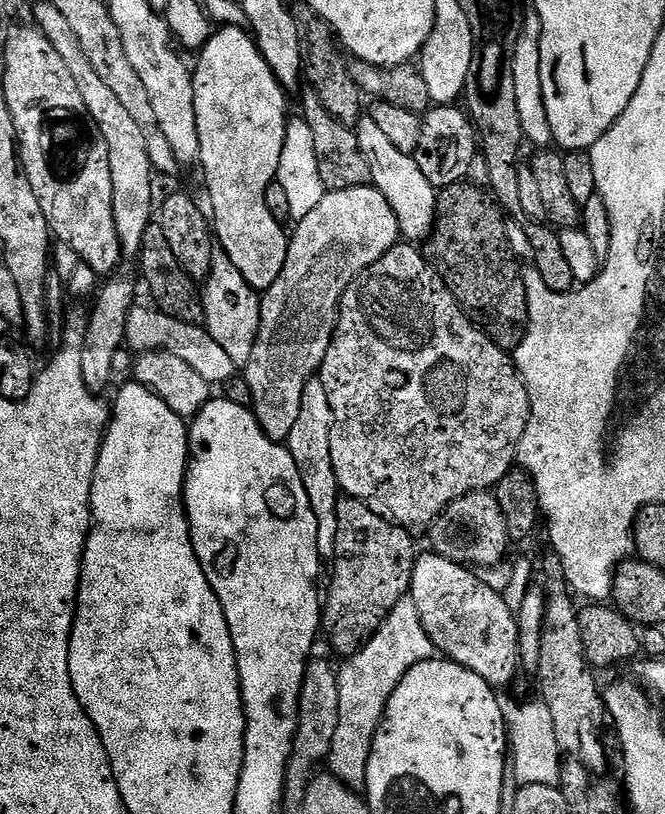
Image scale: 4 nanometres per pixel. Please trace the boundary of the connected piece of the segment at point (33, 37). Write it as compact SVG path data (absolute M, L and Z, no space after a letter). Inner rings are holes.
M35 26L8 28L6 102L14 114L24 173L38 194L38 206L46 214L53 237L74 251L80 262L88 263L97 277L111 277L119 269L122 253L114 226L110 150L106 150L106 138L90 118L58 50Z

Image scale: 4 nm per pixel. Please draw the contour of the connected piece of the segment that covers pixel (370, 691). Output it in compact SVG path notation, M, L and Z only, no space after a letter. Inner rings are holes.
M411 595L403 596L390 610L386 622L353 656L339 665L336 681L338 682L338 726L334 730L334 742L326 757L327 771L353 790L364 788L366 782L366 762L370 762L370 750L374 746L374 734L380 729L390 694L398 690L398 682L418 662L426 662L437 655L437 650L430 642L414 606Z

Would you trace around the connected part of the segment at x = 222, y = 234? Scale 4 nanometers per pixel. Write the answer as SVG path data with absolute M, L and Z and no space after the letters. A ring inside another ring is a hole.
M217 27L213 31L212 36L205 42L203 48L199 49L200 56L194 63L194 71L192 81L194 82L194 118L198 118L198 146L200 147L199 167L204 167L204 180L208 183L208 200L212 203L210 209L211 219L214 221L214 236L222 247L223 255L227 256L230 262L234 262L234 266L242 274L242 278L248 285L257 290L263 290L274 286L274 281L278 278L278 274L282 274L282 266L286 266L286 254L288 253L289 233L284 233L285 225L274 218L274 214L270 214L270 209L266 206L266 190L275 181L278 174L278 166L282 162L282 146L286 142L286 130L290 113L288 113L288 100L286 91L278 82L278 78L271 72L270 66L266 64L265 58L259 52L255 40L243 27Z

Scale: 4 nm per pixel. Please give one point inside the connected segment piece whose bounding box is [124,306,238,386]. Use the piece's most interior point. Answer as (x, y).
(147, 330)

